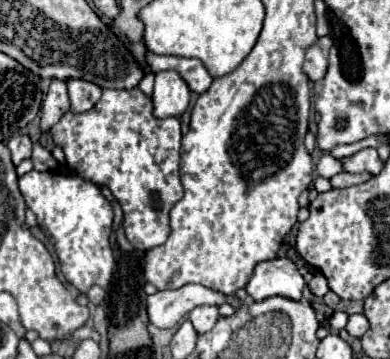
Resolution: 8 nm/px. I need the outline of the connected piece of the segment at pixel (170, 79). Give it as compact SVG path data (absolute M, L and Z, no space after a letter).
M166 70L156 74L154 92L152 92L152 106L156 118L168 116L182 116L190 102L190 88L176 76L176 72Z

